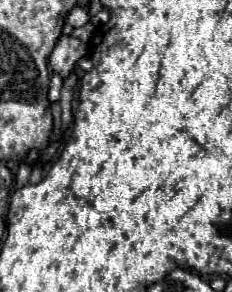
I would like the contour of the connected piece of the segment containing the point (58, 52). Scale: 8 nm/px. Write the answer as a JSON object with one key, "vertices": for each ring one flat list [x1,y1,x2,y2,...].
{"vertices":[[60,36,60,40,56,42,50,54,50,66,62,80,66,80,72,74,76,62,86,54,88,54,88,46,82,40,74,36]]}

